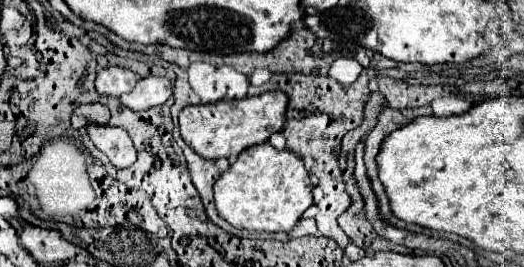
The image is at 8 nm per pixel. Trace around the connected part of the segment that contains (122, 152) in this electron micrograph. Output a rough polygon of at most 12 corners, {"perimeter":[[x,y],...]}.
{"perimeter":[[88,126],[88,136],[116,168],[136,162],[120,126]]}

